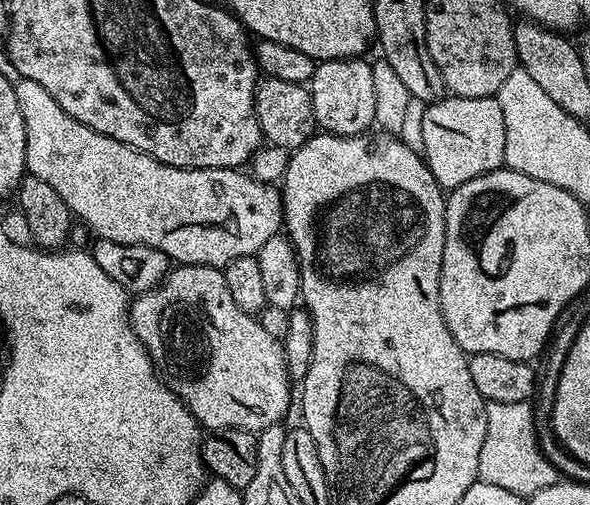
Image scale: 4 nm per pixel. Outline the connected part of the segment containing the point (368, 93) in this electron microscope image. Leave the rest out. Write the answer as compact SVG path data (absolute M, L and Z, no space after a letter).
M341 57L315 64L314 74L308 83L317 128L337 137L358 137L375 124L375 85L372 83L373 67L362 57Z

